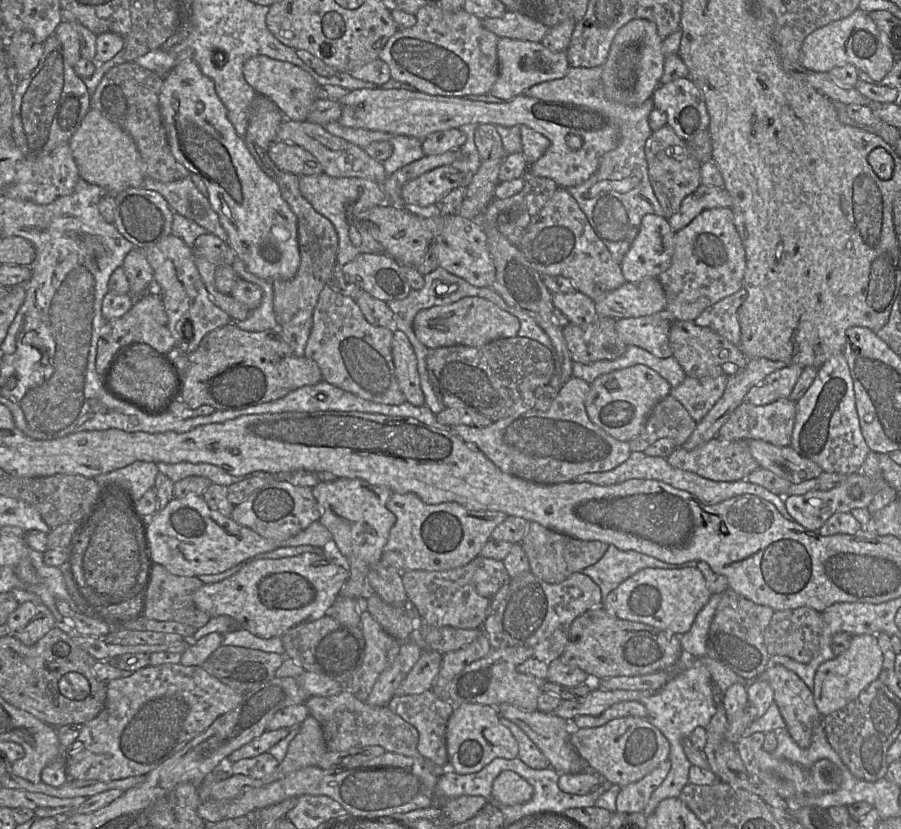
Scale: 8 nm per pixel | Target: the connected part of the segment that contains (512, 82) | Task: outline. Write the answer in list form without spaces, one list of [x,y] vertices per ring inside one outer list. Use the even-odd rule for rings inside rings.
[[[499,38],[497,55],[499,76],[489,94],[504,101],[509,101],[523,94],[534,85],[565,77],[570,67],[566,51],[552,52],[541,42]]]

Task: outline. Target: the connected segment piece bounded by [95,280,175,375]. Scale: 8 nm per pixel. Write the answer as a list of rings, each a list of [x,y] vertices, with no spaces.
[[[154,280],[153,285],[149,288],[147,293],[139,298],[135,298],[134,304],[130,310],[118,318],[107,320],[104,324],[97,345],[95,363],[97,373],[100,375],[103,369],[109,364],[115,353],[117,353],[122,348],[131,345],[132,343],[145,343],[154,348],[159,353],[169,353],[173,355],[175,339],[168,328],[168,317],[165,312],[162,298],[160,294],[155,291]]]

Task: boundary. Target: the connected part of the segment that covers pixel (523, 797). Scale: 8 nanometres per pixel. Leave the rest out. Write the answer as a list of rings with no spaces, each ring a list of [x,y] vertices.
[[[502,771],[493,781],[492,796],[506,806],[524,804],[533,794],[533,786],[518,773]]]

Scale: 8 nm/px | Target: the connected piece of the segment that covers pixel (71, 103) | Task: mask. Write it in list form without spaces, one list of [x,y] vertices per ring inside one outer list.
[[[53,34],[43,44],[44,51],[37,67],[27,77],[15,81],[14,86],[12,135],[21,152],[31,160],[46,156],[59,145],[69,143],[91,109],[91,95],[83,79],[66,60],[59,39]]]

